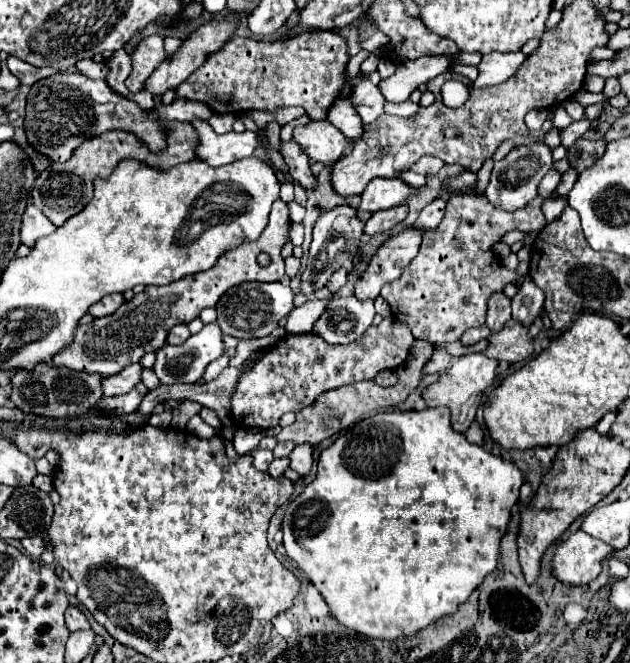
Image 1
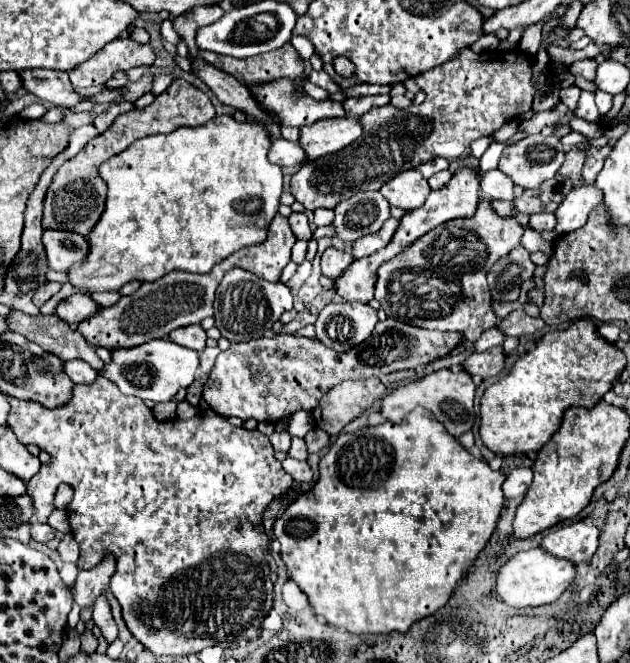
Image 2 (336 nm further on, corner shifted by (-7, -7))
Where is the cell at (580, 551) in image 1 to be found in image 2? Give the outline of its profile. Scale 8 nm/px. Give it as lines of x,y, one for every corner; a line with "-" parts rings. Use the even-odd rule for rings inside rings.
531,548
527,552
517,552
497,576
497,594
499,598
515,608
523,606
541,606
551,604
561,598
561,594
573,586
577,580
577,564
567,558
557,558
545,552
543,548

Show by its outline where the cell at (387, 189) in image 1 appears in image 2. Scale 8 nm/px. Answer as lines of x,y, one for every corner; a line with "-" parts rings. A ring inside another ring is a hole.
409,170
389,180
389,184
383,184
379,192
391,206
401,210
415,210
425,204
431,188
419,170

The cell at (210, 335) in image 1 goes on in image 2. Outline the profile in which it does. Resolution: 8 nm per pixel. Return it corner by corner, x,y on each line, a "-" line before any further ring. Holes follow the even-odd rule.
161,338
151,340
149,344
141,344
137,348
113,352
113,360
111,364
105,366
101,376
107,376
109,380
117,382
119,390
129,396
137,396
141,400
151,402
169,402
181,388
189,388
189,384
193,384
197,368
199,368
197,352
173,344
169,338

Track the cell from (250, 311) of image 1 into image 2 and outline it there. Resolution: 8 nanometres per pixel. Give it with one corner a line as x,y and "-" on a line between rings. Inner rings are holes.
235,266
223,276
217,288
213,316
215,316
215,326
219,328
223,338
227,338
229,342
245,342
265,336
267,330
271,330
271,326
281,318
281,314
291,308
293,308
293,292
287,284
267,282
255,276
253,272

